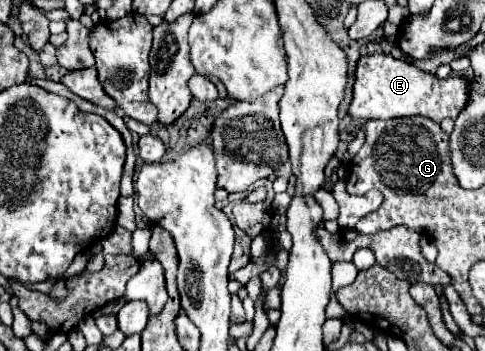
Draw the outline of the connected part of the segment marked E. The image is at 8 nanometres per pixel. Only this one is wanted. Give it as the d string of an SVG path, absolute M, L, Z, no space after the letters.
M372 53L360 57L356 63L348 115L352 119L394 119L426 115L440 123L444 117L454 119L462 111L462 105L466 105L466 93L468 79L452 75L440 81L436 75L424 73L416 65L398 61L388 53Z

